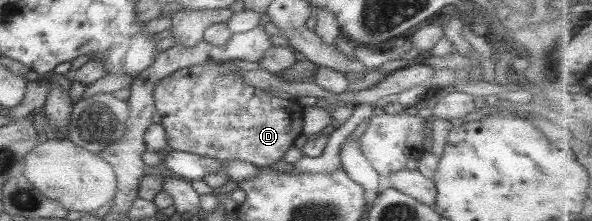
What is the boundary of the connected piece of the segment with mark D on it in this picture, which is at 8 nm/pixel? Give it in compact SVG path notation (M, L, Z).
M229 61L203 62L173 71L157 81L152 88L154 113L161 117L159 126L165 131L167 148L209 157L222 166L202 180L213 189L225 184L226 178L222 170L229 161L248 162L256 167L267 168L280 160L301 133L303 107L295 99L273 97L267 92L243 84L238 77L238 70Z

